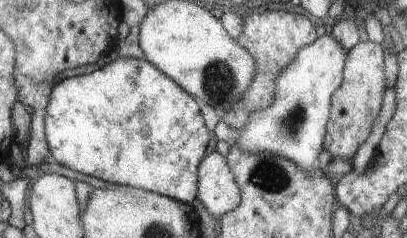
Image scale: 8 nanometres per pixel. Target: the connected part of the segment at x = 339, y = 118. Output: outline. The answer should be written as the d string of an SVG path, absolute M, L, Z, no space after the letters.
M359 41L347 53L343 63L343 82L331 96L331 117L326 126L324 148L332 156L349 160L363 143L381 107L385 82L383 75L383 47L373 42Z

